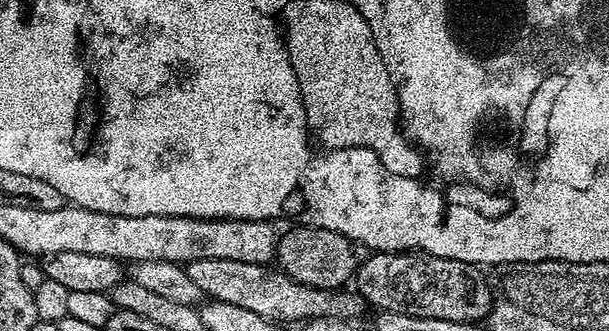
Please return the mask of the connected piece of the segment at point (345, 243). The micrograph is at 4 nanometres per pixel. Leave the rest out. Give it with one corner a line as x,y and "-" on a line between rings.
294,226
291,232
283,231
278,242
276,264
286,275
296,282
307,284
313,288
337,288
355,279
359,266
365,262
368,250
357,244
344,234
336,234
332,230

